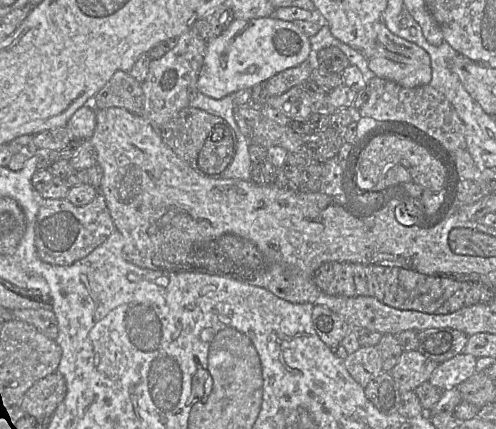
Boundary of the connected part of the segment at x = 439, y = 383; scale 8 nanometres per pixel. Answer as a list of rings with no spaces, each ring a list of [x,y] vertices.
[[[460,353],[439,363],[428,382],[443,391],[455,388],[476,372],[476,361],[473,355]]]

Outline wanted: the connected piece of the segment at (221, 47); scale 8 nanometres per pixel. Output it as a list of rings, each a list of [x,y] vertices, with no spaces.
[[[275,17],[234,19],[226,31],[207,43],[197,88],[203,95],[221,99],[239,90],[266,83],[279,72],[308,60],[310,52],[310,38],[292,22]]]

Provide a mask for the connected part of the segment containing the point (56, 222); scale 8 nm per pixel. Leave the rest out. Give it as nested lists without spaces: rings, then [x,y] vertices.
[[[101,193],[84,206],[75,206],[66,198],[44,199],[35,224],[36,252],[39,259],[45,263],[68,266],[90,254],[105,242],[115,229]]]

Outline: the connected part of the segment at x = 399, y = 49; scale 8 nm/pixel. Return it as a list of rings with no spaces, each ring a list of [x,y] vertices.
[[[383,16],[382,21],[379,23],[379,33],[377,34],[375,42],[375,53],[368,59],[368,65],[377,77],[391,80],[405,88],[415,88],[428,85],[432,79],[430,55],[417,44],[394,35],[383,22]]]

